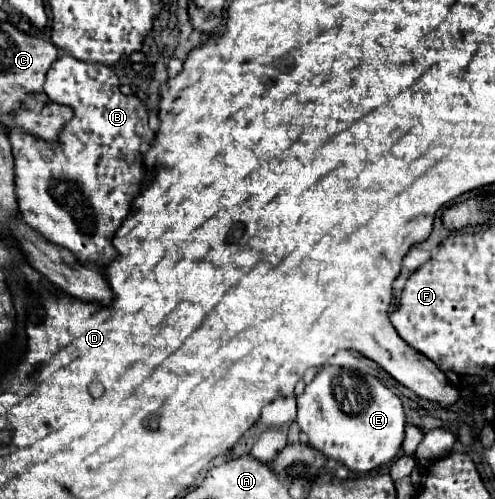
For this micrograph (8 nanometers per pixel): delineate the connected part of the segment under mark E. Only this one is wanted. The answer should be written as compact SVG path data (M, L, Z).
M324 367L312 383L308 383L298 399L298 425L308 435L308 443L322 451L328 459L334 459L342 465L346 465L352 473L368 473L388 461L392 461L402 445L404 439L404 427L406 427L406 415L400 399L376 377L362 375L354 369L344 367Z

